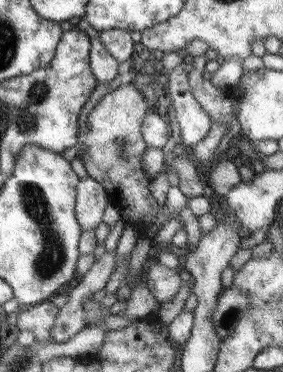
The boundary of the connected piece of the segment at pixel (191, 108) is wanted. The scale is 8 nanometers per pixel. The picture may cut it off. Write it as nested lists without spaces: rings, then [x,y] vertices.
[[[191,53],[184,56],[183,62],[173,70],[169,70],[169,96],[176,110],[174,128],[188,148],[199,144],[206,137],[213,121],[206,110],[196,101],[189,86],[189,75],[185,65],[193,62]]]

